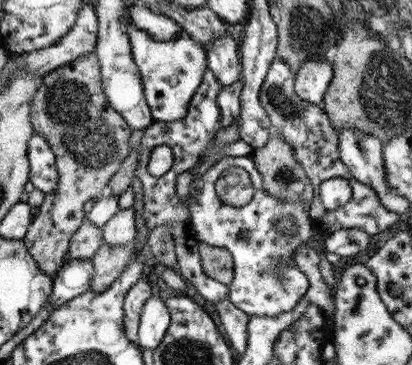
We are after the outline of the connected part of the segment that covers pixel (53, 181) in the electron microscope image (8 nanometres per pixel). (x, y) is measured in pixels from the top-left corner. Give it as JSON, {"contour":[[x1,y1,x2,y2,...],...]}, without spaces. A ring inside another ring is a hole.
{"contour":[[35,133,29,140,29,165,32,167,29,182,43,193,50,194,58,188,56,153,50,142]]}

